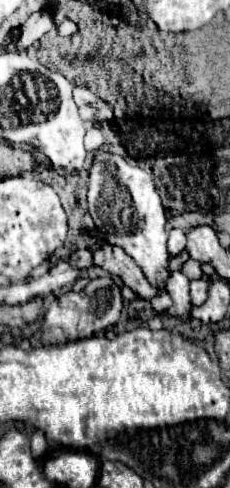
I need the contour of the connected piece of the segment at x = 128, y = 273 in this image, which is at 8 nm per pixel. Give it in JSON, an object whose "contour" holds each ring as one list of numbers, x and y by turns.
{"contour":[[105,244,101,250,93,252,93,260,95,260,95,266,107,270,113,276,119,276,125,286,129,286,137,296,141,296,145,300,151,300,151,298,163,294,163,290,153,286,145,278,143,270,133,262,133,258,129,258,119,246]]}

